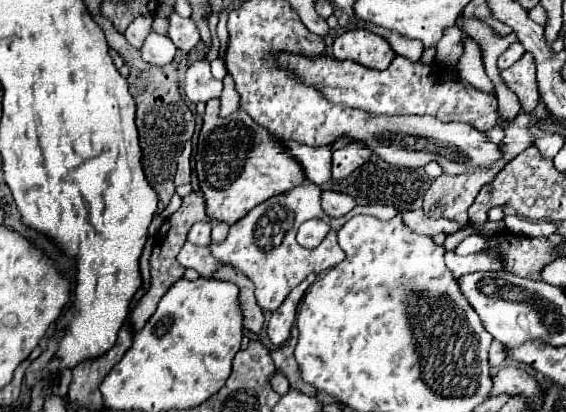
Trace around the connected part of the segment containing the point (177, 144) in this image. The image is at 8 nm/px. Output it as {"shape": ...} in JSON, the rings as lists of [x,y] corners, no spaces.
{"shape":[[[92,16],[94,22],[104,30],[106,42],[112,50],[116,50],[122,60],[128,60],[130,66],[130,94],[136,100],[136,126],[140,132],[140,148],[142,148],[142,164],[146,178],[150,186],[156,190],[160,202],[168,206],[172,194],[174,194],[174,174],[176,174],[176,158],[180,156],[184,144],[192,138],[194,134],[194,114],[182,100],[178,92],[178,70],[176,62],[166,64],[164,68],[144,64],[140,58],[140,52],[132,48],[126,38],[116,32],[116,28],[104,18],[104,16]]]}

